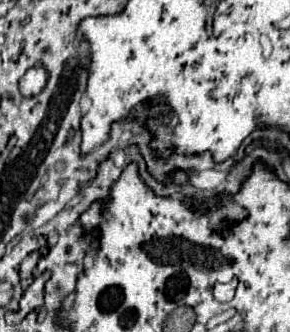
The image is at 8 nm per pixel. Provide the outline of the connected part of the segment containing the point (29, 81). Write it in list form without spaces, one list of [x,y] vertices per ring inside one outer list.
[[[35,66],[35,68],[29,68],[25,72],[25,76],[19,80],[19,90],[23,96],[35,96],[43,90],[47,82],[47,74],[45,74],[45,68],[41,66]]]

